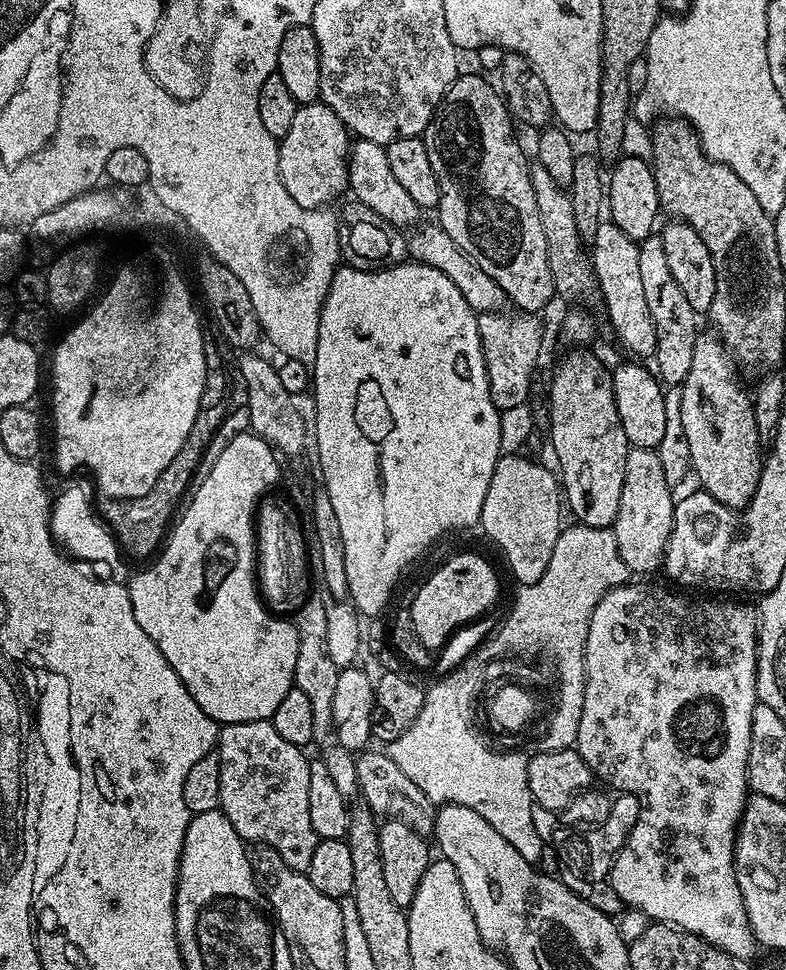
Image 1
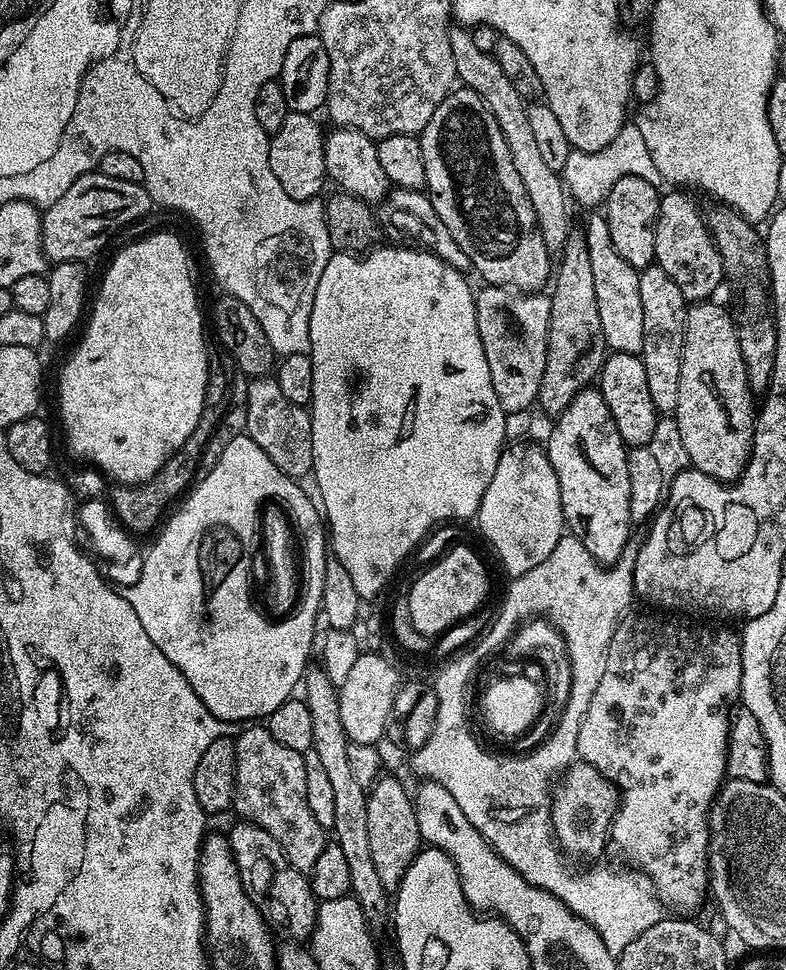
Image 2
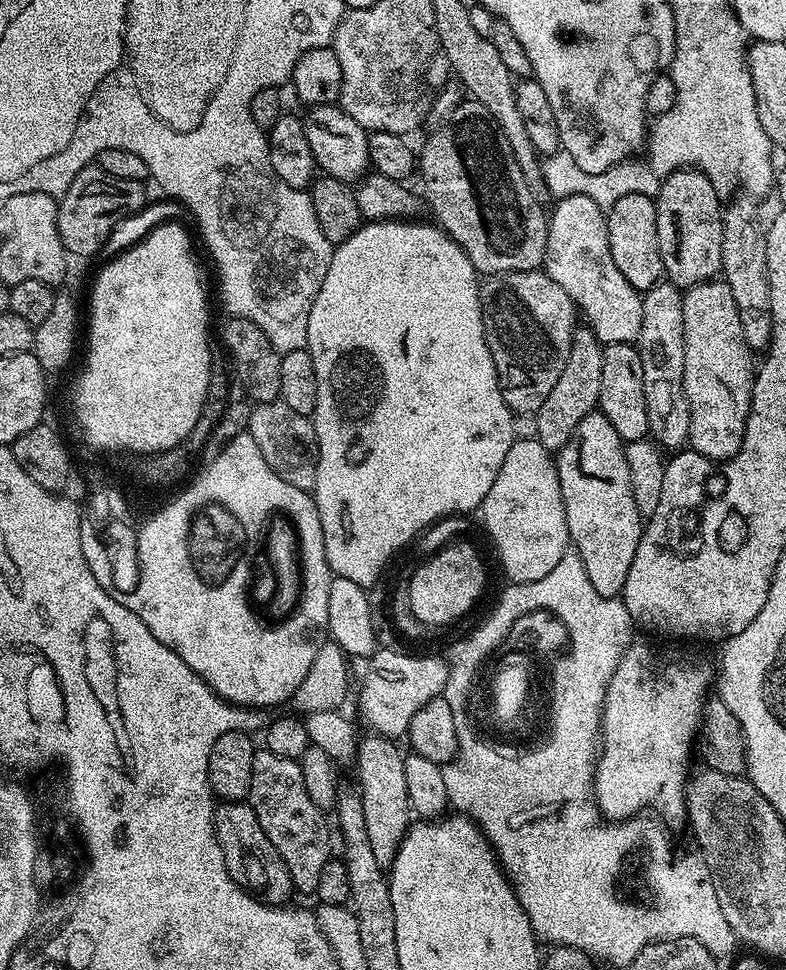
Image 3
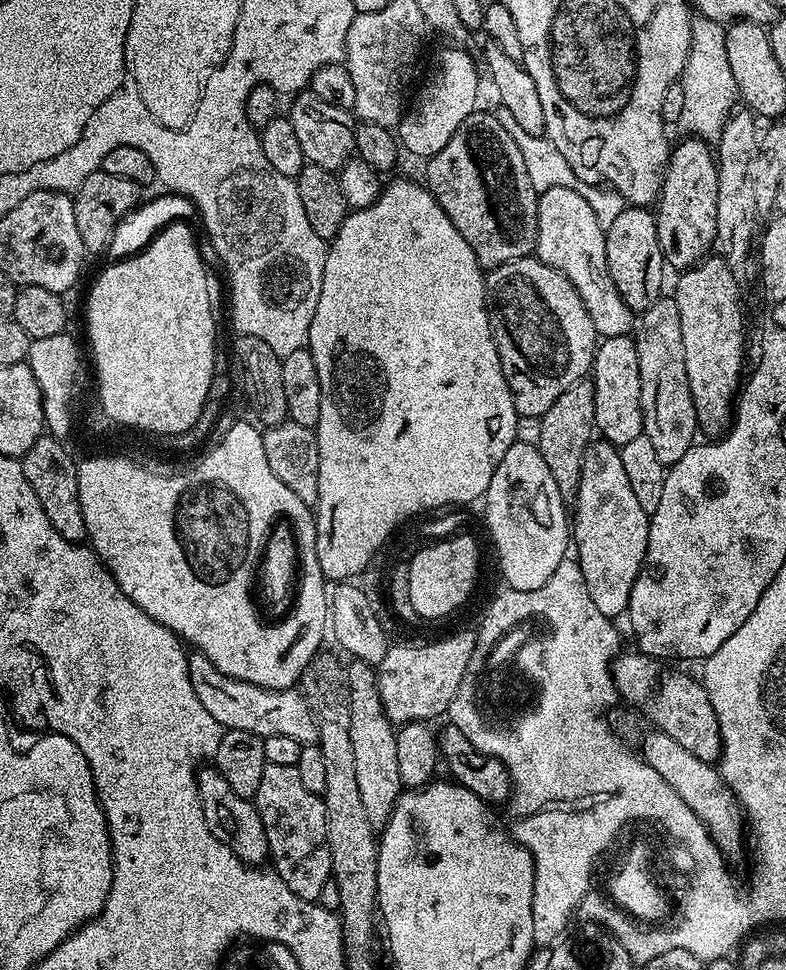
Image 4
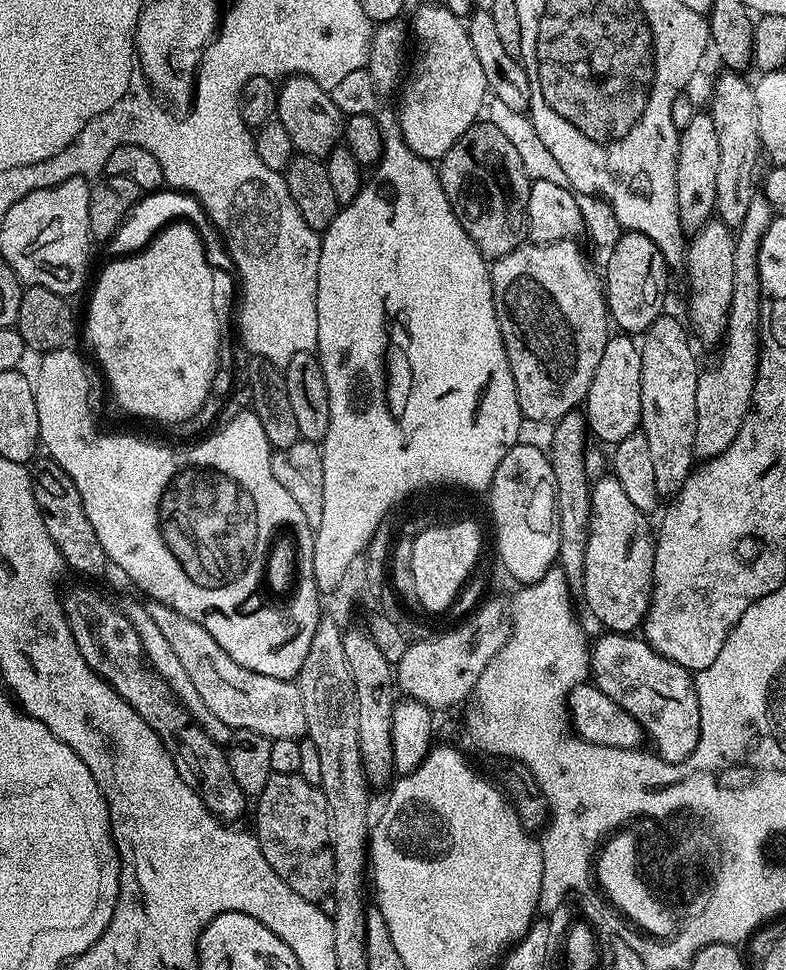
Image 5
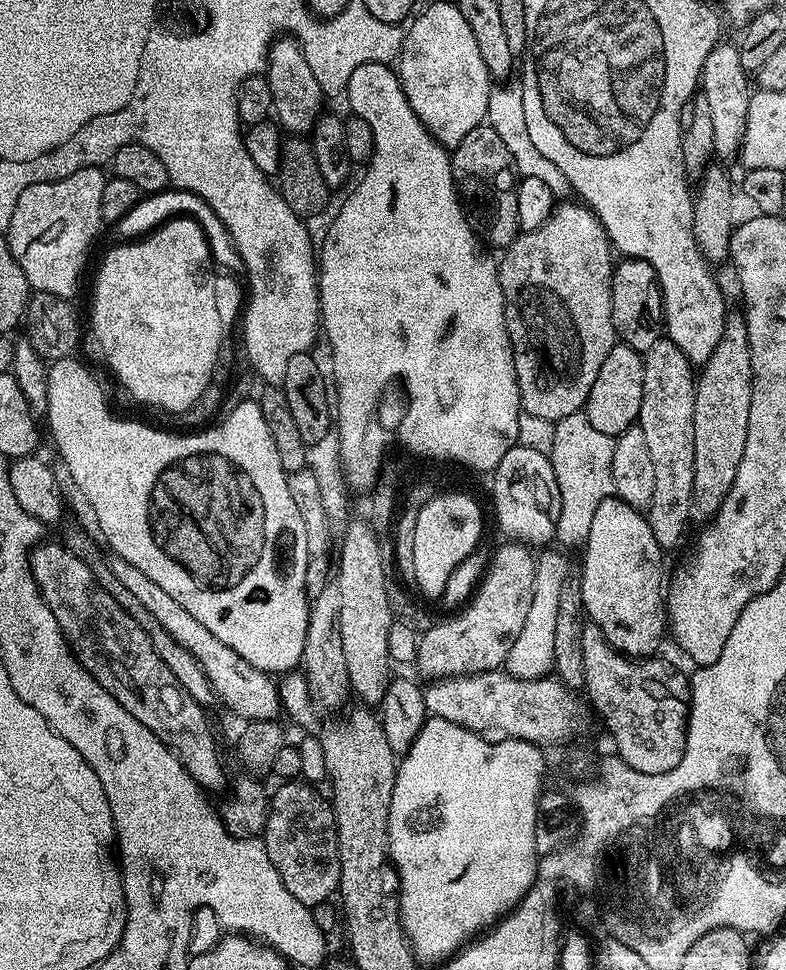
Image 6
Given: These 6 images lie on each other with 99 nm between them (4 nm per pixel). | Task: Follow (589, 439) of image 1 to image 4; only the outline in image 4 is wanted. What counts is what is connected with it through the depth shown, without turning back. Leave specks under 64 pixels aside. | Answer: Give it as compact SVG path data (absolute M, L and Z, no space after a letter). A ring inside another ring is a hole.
M597 439L584 452L582 478L578 484L578 494L574 505L574 523L571 525L570 532L574 537L575 559L580 562L582 578L586 578L586 590L594 606L598 606L602 614L619 618L628 611L630 590L634 590L634 582L646 558L649 519L650 513L642 510L634 494L634 486L630 486L630 478L626 478L626 469L622 467L619 447L606 439Z

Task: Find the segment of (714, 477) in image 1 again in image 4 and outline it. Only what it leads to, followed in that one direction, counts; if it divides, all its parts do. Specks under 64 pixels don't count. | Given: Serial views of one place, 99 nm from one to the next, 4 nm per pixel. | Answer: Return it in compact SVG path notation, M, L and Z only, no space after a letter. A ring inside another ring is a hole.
M709 254L703 260L693 266L693 268L685 268L679 273L680 276L676 280L676 293L674 299L678 306L678 318L682 318L682 350L686 350L686 378L690 378L690 394L694 398L694 410L696 411L696 423L699 431L704 432L705 437L719 438L727 433L734 419L734 405L738 400L738 393L742 388L742 377L744 372L744 308L740 305L740 288L741 281L734 278L734 270L730 270L730 266L725 262L723 256L719 254Z

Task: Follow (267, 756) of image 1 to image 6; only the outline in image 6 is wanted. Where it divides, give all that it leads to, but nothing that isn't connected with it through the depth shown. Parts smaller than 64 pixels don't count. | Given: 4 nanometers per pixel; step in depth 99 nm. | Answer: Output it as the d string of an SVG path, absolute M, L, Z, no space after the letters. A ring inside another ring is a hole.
M284 782L279 786L281 788L270 796L262 833L264 849L274 870L278 870L278 878L282 878L282 886L286 886L298 902L309 906L322 903L340 887L336 816L332 805L307 782Z

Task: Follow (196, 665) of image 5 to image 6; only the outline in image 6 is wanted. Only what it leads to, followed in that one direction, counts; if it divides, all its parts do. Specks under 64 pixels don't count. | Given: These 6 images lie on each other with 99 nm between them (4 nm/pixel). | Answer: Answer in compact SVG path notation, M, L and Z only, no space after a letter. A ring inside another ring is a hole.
M113 555L111 559L112 561L107 561L106 566L112 571L114 578L118 578L118 582L122 582L122 586L126 586L130 594L134 594L140 605L146 606L151 616L162 622L162 630L166 630L166 634L170 634L170 638L174 638L178 646L190 650L190 654L198 658L206 678L210 678L219 703L224 703L234 715L241 716L241 721L244 722L276 720L281 715L280 689L277 681L269 673L260 672L254 666L250 666L250 662L234 654L234 650L230 650L226 642L218 642L218 638L214 638L214 634L210 634L210 630L206 630L206 626L202 626L202 622L198 622L194 614L186 614L185 608L178 606L178 602L174 602L174 598L170 598L170 594L166 594L166 590L162 590L158 582L150 582L150 578L146 578L146 574L138 570L138 566L126 562L126 558L121 556Z

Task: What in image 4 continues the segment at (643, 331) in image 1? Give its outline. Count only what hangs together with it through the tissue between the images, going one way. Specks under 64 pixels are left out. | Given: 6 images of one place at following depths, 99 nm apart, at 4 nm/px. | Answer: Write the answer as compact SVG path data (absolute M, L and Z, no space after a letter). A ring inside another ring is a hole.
M554 186L539 193L538 226L536 227L536 247L534 255L543 264L557 268L578 290L578 298L582 298L582 306L586 306L586 314L590 314L590 322L594 322L597 337L627 336L634 328L634 314L626 302L622 302L622 294L618 294L618 286L614 286L614 278L610 278L610 270L606 266L606 229L598 222L594 210L590 210L590 202L578 194L576 188Z

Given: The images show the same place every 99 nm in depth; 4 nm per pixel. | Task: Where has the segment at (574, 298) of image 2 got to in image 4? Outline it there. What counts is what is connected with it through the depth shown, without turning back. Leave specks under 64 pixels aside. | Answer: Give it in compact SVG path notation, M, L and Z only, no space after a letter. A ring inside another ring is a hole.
M591 379L574 382L561 394L540 417L542 438L538 445L546 467L562 494L565 505L575 505L578 484L582 478L584 452L593 443L596 423L594 422L594 386Z

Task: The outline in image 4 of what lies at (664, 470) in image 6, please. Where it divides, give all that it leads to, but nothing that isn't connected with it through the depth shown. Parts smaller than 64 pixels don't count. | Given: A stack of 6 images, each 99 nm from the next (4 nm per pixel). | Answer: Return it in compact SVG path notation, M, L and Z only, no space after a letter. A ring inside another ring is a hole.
M675 299L654 301L639 317L634 339L638 350L638 374L642 374L643 435L650 438L658 453L658 462L670 466L698 440L694 398L690 394L690 378L686 378L686 350L682 350L682 318L678 318Z

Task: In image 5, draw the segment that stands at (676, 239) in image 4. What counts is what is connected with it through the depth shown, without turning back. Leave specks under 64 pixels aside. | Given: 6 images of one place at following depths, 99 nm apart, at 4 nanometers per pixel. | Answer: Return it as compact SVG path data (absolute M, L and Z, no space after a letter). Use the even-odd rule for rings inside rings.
M696 110L686 128L679 131L676 185L678 186L678 218L685 233L695 234L716 211L716 183L718 182L718 126L714 126L711 111Z

